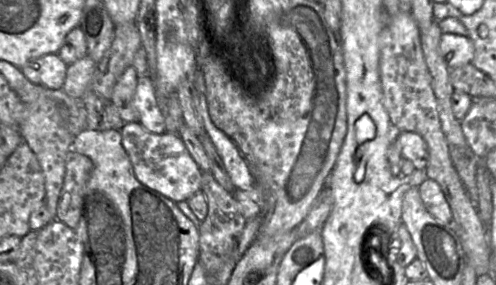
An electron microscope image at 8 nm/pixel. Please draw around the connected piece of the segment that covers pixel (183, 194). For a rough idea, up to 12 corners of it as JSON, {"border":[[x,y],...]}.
{"border":[[120,131],[135,176],[174,202],[203,172],[176,132]]}

